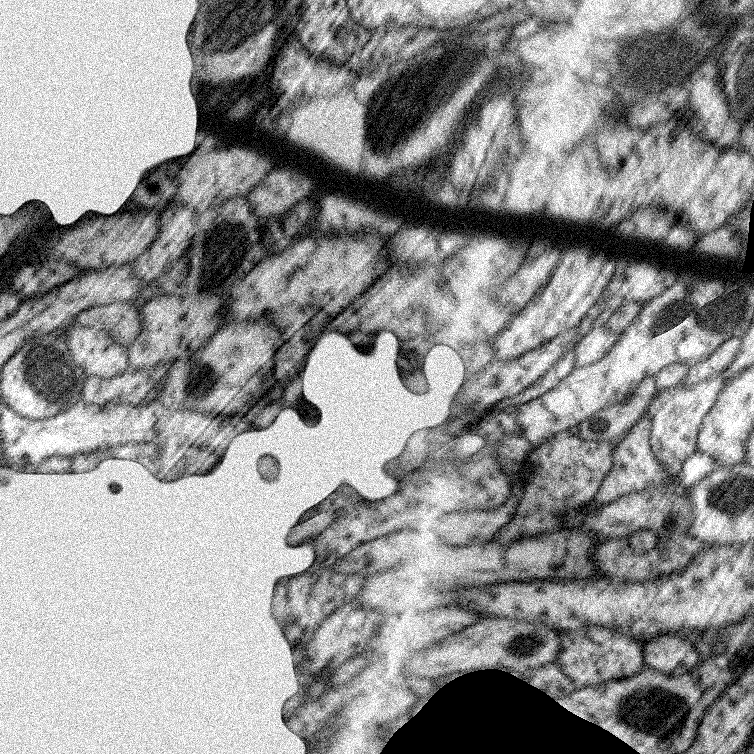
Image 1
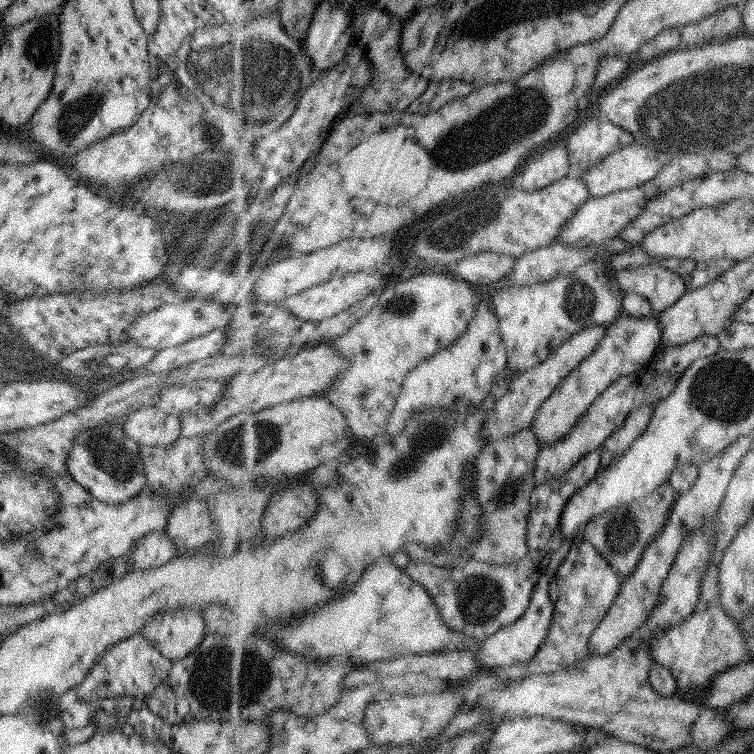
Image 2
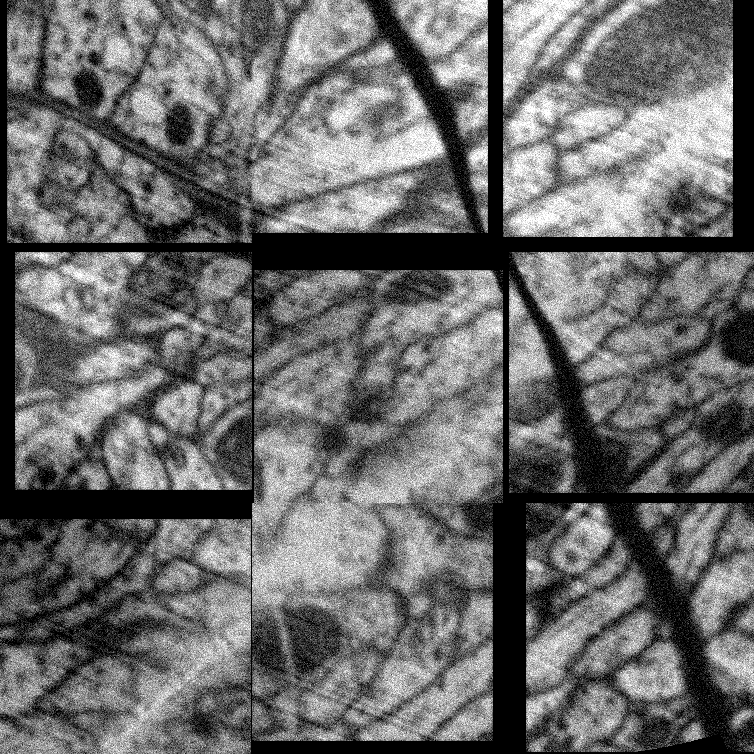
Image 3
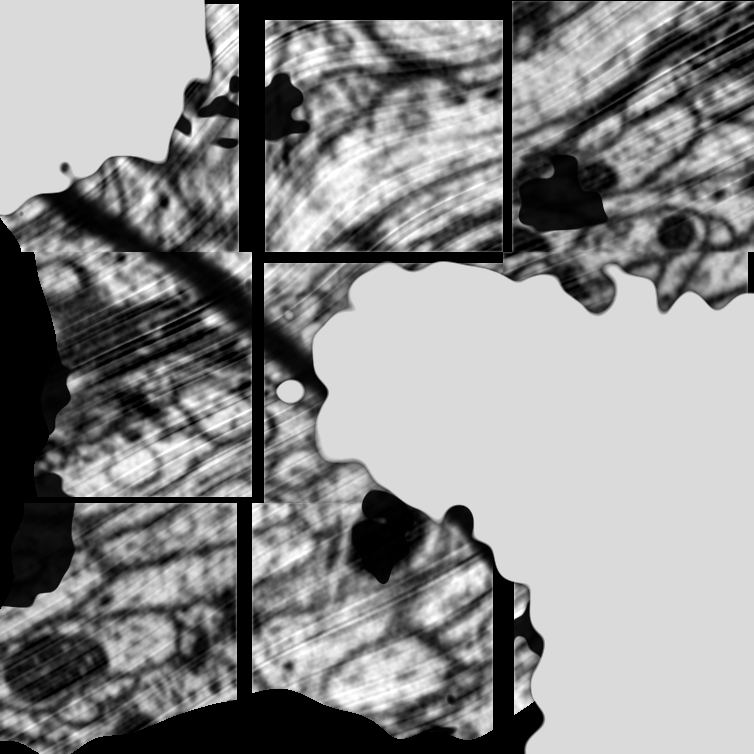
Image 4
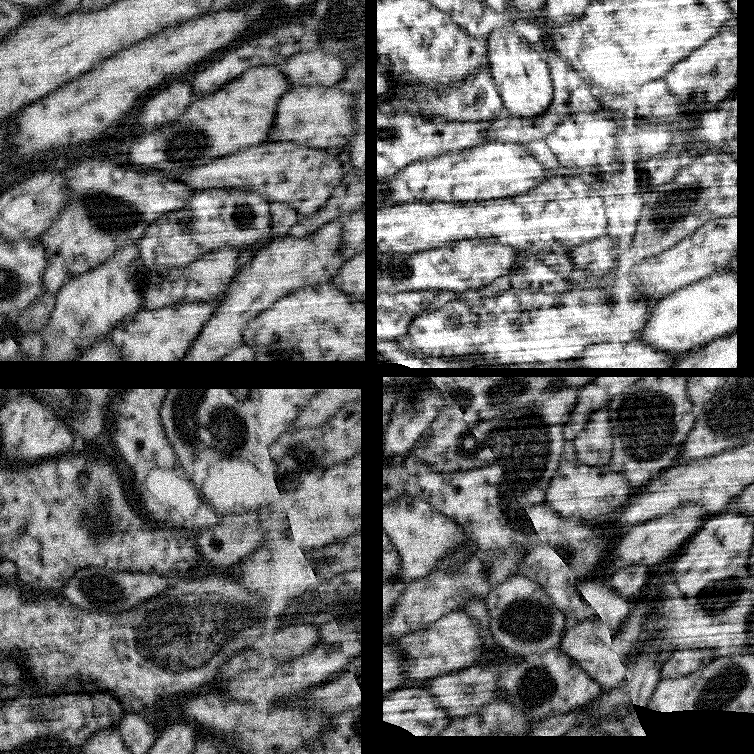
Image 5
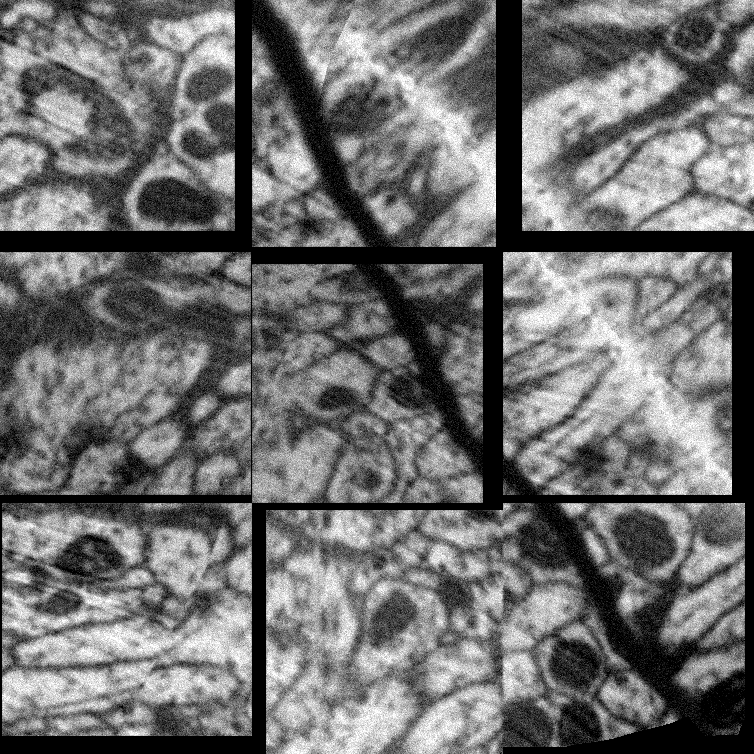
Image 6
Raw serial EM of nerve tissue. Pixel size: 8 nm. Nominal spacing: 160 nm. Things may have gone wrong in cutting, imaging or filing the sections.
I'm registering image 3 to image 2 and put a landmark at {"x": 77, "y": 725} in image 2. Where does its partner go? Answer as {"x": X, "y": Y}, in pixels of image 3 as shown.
{"x": 59, "y": 730}

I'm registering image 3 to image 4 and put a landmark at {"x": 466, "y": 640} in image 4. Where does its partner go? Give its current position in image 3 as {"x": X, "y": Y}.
{"x": 396, "y": 696}

